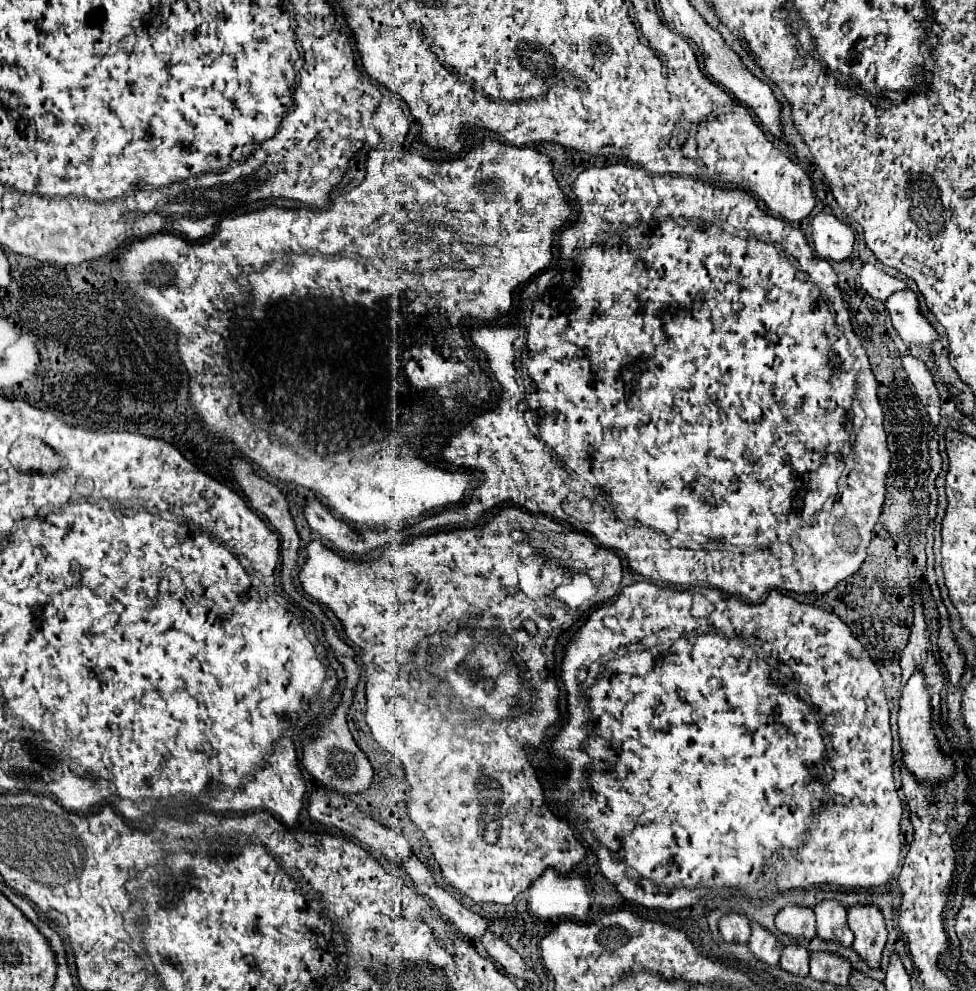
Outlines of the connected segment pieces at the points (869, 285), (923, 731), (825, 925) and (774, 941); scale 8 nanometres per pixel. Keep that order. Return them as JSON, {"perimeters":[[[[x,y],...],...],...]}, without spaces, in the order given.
{"perimeters":[[[[864,263],[862,265],[862,269],[860,269],[860,281],[862,281],[862,287],[874,299],[880,299],[880,301],[884,301],[888,295],[892,295],[892,291],[906,289],[906,281],[902,277],[886,275],[884,271],[880,271],[872,263]]],[[[916,671],[906,683],[906,687],[902,689],[900,711],[898,711],[898,733],[900,733],[902,751],[904,751],[904,765],[920,781],[928,781],[928,783],[946,781],[954,773],[954,761],[938,749],[936,737],[930,729],[930,717],[932,717],[932,709],[930,709],[930,697],[928,697],[926,685],[924,685],[924,675]]],[[[824,899],[824,901],[816,903],[814,913],[816,913],[816,923],[818,923],[816,931],[820,937],[838,941],[846,947],[852,945],[854,935],[848,927],[848,921],[846,921],[846,907],[840,901]]],[[[752,923],[752,935],[750,935],[748,945],[750,945],[750,951],[760,961],[764,961],[768,965],[778,965],[782,943],[778,941],[778,937],[772,931],[762,927],[760,923]]]]}

